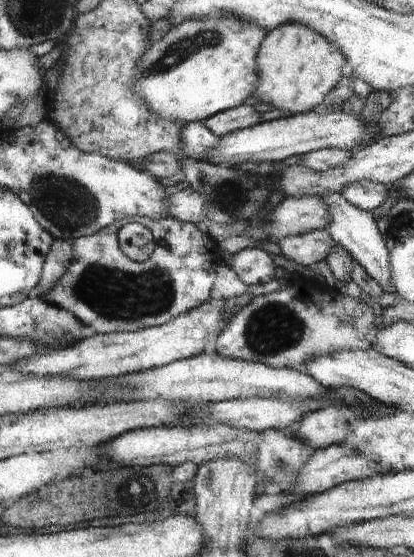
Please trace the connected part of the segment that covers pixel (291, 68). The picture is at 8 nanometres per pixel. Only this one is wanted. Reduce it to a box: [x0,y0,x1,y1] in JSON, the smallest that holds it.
[255,22,345,115]

